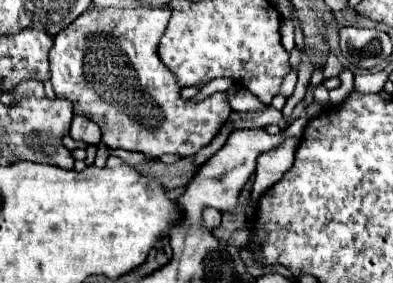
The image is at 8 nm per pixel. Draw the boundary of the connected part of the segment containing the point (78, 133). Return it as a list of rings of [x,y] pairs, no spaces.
[[[74,116],[72,120],[72,128],[70,128],[70,136],[74,140],[82,140],[86,144],[98,144],[102,134],[100,134],[100,128],[96,126],[96,122],[92,122],[90,118],[86,116]]]

